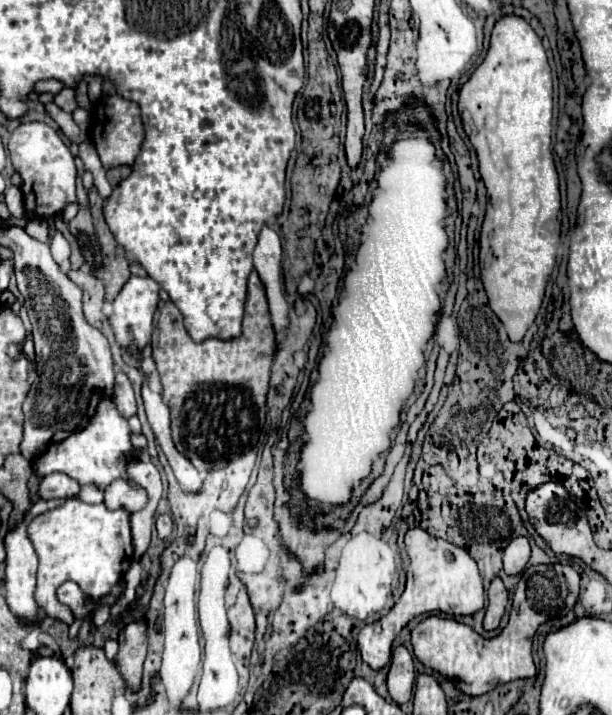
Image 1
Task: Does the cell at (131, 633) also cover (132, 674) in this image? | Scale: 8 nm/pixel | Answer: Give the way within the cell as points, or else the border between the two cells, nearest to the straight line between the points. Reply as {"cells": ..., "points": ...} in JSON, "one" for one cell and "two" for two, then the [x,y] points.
{"cells":"one","points":[[127,654]]}

